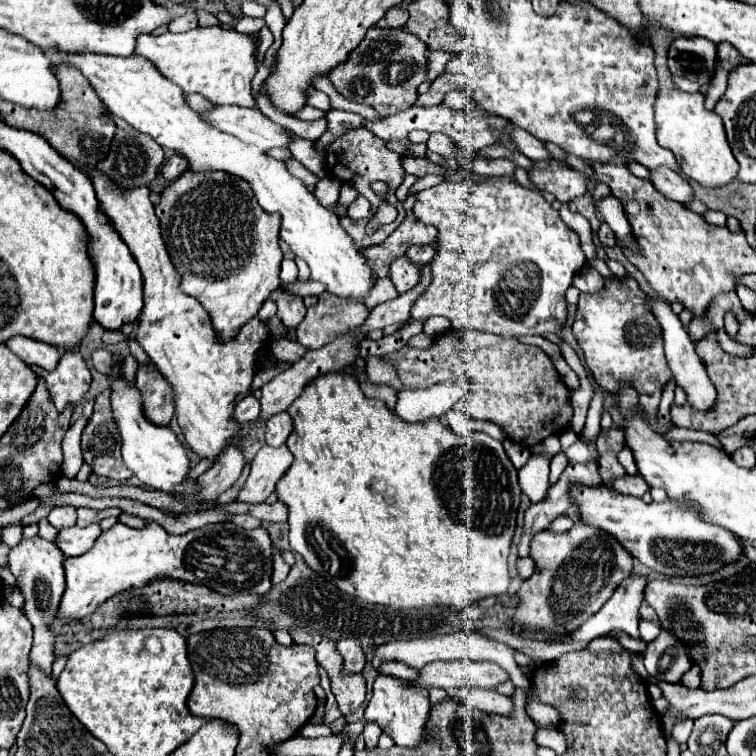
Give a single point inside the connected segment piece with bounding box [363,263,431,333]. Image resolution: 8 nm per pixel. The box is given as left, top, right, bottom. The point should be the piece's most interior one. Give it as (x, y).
(390, 312)

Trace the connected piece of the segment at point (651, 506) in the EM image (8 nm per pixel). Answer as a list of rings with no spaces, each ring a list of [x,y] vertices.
[[[573,483],[569,489],[569,501],[579,507],[583,525],[597,527],[613,535],[625,551],[631,553],[631,557],[665,577],[711,573],[743,555],[737,535],[701,521],[693,509],[681,507],[669,499],[663,503],[645,503],[639,497],[621,495],[605,485],[587,487]]]

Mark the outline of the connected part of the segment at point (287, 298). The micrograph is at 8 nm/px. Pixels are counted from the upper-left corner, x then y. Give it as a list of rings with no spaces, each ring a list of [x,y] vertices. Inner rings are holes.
[[[277,289],[273,293],[273,297],[275,297],[275,303],[277,303],[277,317],[281,319],[281,323],[289,329],[295,329],[305,317],[303,299],[293,295],[293,293],[285,293],[281,289]]]

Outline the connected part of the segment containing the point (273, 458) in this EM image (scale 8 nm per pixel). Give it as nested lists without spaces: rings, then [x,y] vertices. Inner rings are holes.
[[[269,445],[261,447],[259,453],[251,461],[251,473],[237,493],[235,501],[237,503],[261,503],[265,501],[277,483],[281,475],[289,469],[289,463],[293,461],[293,455],[289,455],[289,449],[285,445],[273,449]]]

